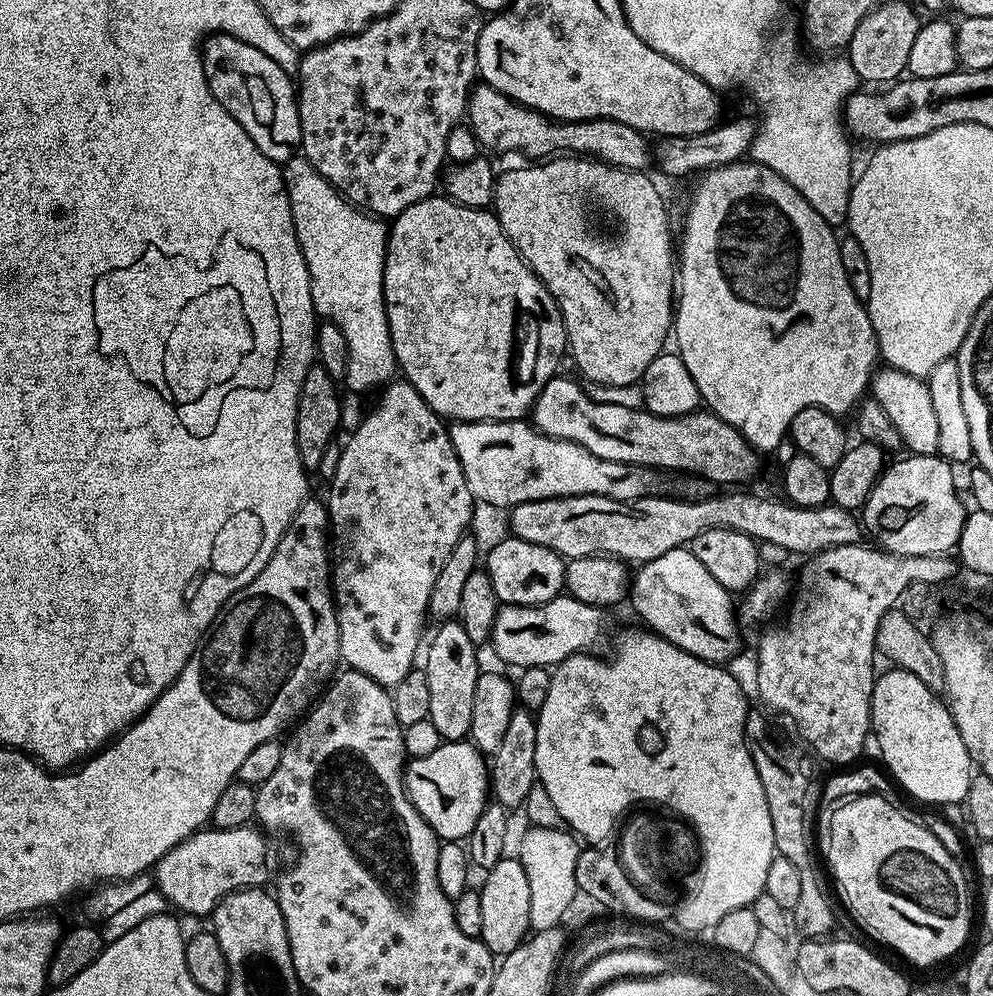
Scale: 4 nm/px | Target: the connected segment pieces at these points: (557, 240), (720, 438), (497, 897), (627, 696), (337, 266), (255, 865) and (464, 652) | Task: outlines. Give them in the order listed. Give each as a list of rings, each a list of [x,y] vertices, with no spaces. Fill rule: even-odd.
[[[552,158],[547,162],[529,164],[532,164],[529,168],[512,168],[509,172],[499,173],[494,193],[494,215],[525,264],[532,269],[532,273],[547,286],[548,292],[556,299],[564,319],[564,335],[567,347],[570,349],[570,360],[572,356],[573,362],[580,367],[581,374],[586,379],[593,380],[592,384],[596,386],[626,387],[643,381],[646,366],[650,366],[650,362],[654,362],[654,358],[665,351],[664,339],[667,336],[669,339],[670,329],[674,324],[674,281],[678,276],[677,269],[674,267],[674,240],[672,244],[672,232],[668,229],[668,212],[664,209],[664,200],[660,197],[655,182],[644,172],[614,168],[595,158]],[[595,200],[598,207],[604,208],[606,215],[613,216],[620,223],[620,229],[617,230],[613,240],[603,240],[602,237],[596,236],[591,222],[588,221],[592,216],[592,203]]]
[[[557,374],[551,380],[546,382],[546,386],[538,394],[535,404],[532,406],[530,413],[531,423],[534,425],[536,431],[543,432],[545,436],[553,436],[555,440],[569,440],[571,444],[582,446],[586,450],[590,450],[590,454],[598,454],[598,458],[602,458],[606,462],[622,462],[623,464],[637,464],[643,468],[655,468],[657,470],[665,470],[669,468],[672,472],[692,472],[688,474],[695,474],[697,477],[703,478],[705,481],[711,482],[713,480],[716,484],[724,484],[720,486],[744,486],[747,480],[752,480],[756,476],[756,467],[760,464],[762,459],[761,453],[753,448],[751,444],[745,440],[744,435],[741,434],[734,426],[730,426],[722,418],[718,418],[711,410],[697,410],[688,416],[656,416],[654,413],[645,410],[643,407],[627,408],[626,406],[618,406],[612,404],[603,404],[593,399],[588,392],[584,393],[578,385],[572,380],[567,380],[563,374]]]
[[[501,859],[494,867],[488,869],[486,882],[478,889],[482,906],[482,930],[479,939],[497,957],[503,958],[524,943],[530,932],[530,882],[526,882],[526,870],[520,865],[519,859]]]
[[[641,630],[642,632],[624,632],[620,636],[620,649],[616,652],[613,660],[599,660],[596,654],[581,654],[566,658],[562,663],[555,665],[550,678],[550,691],[544,703],[535,717],[537,726],[537,745],[535,747],[534,762],[536,763],[536,779],[539,787],[544,787],[552,808],[565,820],[563,823],[569,829],[574,830],[575,835],[581,841],[596,846],[604,840],[616,828],[616,819],[623,817],[631,804],[639,800],[653,800],[656,804],[665,804],[673,808],[680,816],[685,816],[690,823],[696,827],[700,835],[700,844],[704,847],[704,869],[700,872],[700,881],[696,889],[679,901],[680,909],[674,912],[674,920],[684,923],[685,930],[700,932],[706,926],[718,922],[718,918],[726,918],[730,910],[735,908],[746,908],[755,905],[756,899],[761,899],[762,885],[766,882],[766,870],[768,861],[778,855],[776,843],[774,842],[774,826],[770,822],[770,806],[766,806],[766,790],[762,790],[762,778],[758,778],[754,758],[750,754],[748,744],[744,740],[744,720],[748,717],[750,705],[744,701],[744,692],[740,684],[727,672],[728,668],[719,664],[711,664],[690,655],[686,650],[672,645],[655,632]]]
[[[297,154],[291,160],[283,161],[282,171],[298,246],[302,250],[310,278],[312,307],[316,309],[317,317],[338,326],[342,330],[342,338],[346,338],[348,357],[343,383],[348,383],[352,392],[366,392],[378,384],[387,385],[393,379],[392,371],[395,373],[398,365],[392,349],[388,315],[384,309],[384,251],[388,249],[388,228],[385,221],[348,203],[329,180],[312,169],[303,155]]]
[[[205,827],[175,844],[154,864],[155,887],[165,901],[192,916],[207,917],[224,896],[240,888],[267,885],[272,876],[272,844],[259,827]]]
[[[459,622],[441,623],[432,636],[432,645],[428,648],[428,661],[422,664],[422,671],[430,682],[430,714],[428,719],[434,722],[441,741],[463,740],[470,730],[470,714],[474,714],[474,690],[482,671],[482,665],[476,661],[477,645],[466,638],[466,630]]]

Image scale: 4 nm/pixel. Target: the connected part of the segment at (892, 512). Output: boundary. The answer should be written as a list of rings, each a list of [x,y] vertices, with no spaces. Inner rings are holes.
[[[911,454],[905,455],[905,460],[900,460],[897,464],[889,463],[884,471],[880,474],[880,479],[872,485],[872,489],[868,492],[862,505],[862,528],[865,533],[868,532],[873,536],[875,543],[879,545],[885,552],[892,553],[893,556],[938,556],[941,554],[948,554],[953,551],[960,543],[960,535],[962,534],[962,526],[964,525],[964,518],[966,515],[966,507],[960,501],[960,496],[956,493],[956,480],[952,477],[954,471],[953,465],[945,460],[943,456],[937,454],[934,456],[913,456]]]

